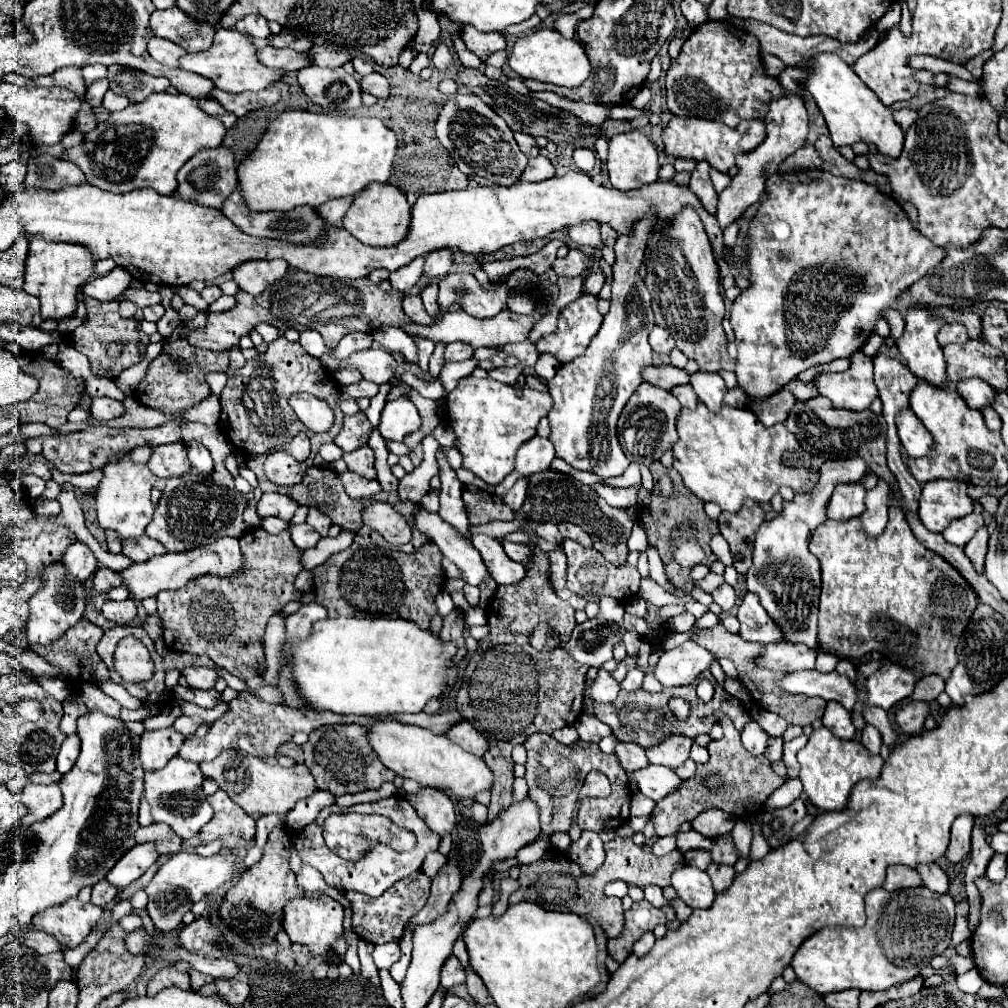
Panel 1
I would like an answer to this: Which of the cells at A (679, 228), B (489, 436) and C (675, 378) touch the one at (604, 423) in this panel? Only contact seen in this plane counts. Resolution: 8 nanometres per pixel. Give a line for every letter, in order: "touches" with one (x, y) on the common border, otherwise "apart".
A: touches (651, 301)
B: touches (552, 403)
C: touches (642, 371)

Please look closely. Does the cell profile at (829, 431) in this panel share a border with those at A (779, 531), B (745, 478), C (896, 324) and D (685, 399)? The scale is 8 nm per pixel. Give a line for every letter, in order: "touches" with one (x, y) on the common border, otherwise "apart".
A: touches (852, 455)
B: touches (799, 443)
C: apart
D: apart

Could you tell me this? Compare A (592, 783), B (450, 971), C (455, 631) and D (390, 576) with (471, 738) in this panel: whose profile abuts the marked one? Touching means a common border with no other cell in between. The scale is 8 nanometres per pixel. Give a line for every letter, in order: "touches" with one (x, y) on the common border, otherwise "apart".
A: apart
B: apart
C: apart
D: apart

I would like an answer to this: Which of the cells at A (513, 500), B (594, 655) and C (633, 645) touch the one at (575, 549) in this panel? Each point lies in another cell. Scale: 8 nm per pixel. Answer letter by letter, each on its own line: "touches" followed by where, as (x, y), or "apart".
A: apart
B: touches (611, 597)
C: apart

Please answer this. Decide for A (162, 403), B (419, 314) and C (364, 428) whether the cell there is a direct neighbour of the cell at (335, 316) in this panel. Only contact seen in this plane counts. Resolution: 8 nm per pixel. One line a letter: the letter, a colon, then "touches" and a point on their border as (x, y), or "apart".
A: touches (203, 348)
B: touches (404, 311)
C: apart

